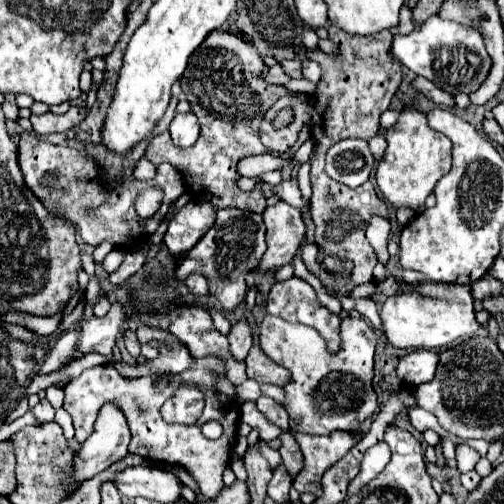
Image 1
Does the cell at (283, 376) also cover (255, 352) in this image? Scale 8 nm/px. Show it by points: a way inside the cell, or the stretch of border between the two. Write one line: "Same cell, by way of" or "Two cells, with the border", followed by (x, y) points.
Same cell, by way of (279, 372)

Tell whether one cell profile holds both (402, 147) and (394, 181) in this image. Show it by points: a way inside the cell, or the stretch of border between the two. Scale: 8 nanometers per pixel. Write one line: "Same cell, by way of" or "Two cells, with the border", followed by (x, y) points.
Same cell, by way of (401, 164)

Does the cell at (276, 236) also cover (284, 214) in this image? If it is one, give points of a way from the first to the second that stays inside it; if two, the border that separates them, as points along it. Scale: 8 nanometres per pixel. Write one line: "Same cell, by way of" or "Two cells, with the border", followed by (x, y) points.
Same cell, by way of (281, 225)

